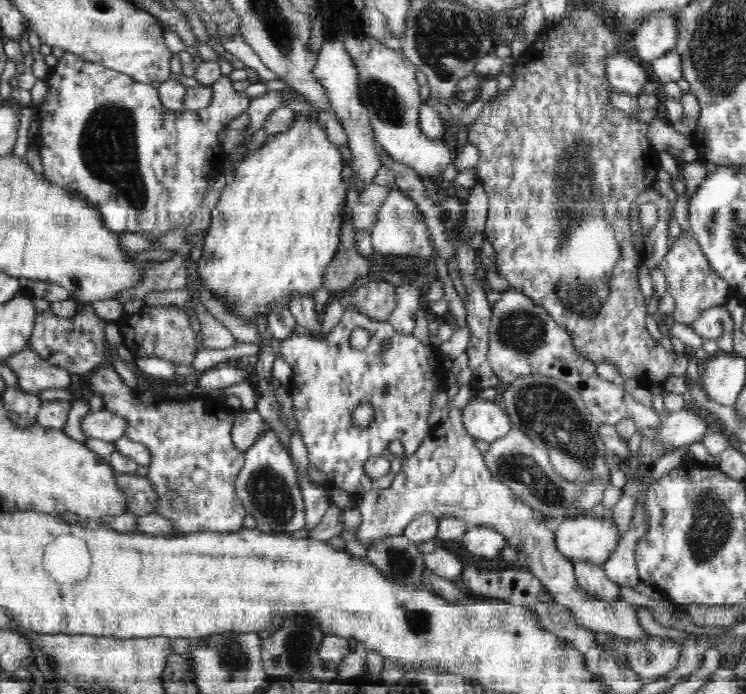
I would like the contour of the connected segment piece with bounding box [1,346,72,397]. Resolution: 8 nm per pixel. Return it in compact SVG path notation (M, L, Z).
M28 346L1 363L16 374L16 386L21 388L24 395L28 394L28 397L38 397L40 392L50 388L70 387L72 376L69 371L51 366Z

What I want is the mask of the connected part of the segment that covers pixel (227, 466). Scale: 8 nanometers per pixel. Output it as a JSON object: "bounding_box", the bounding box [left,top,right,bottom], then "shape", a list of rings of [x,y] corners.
{"bounding_box":[89,361,244,535],"shape":[[[110,361],[100,369],[96,369],[90,378],[89,387],[98,397],[104,399],[104,408],[126,419],[126,436],[130,440],[141,442],[150,449],[150,466],[146,474],[152,481],[154,491],[158,495],[156,514],[166,517],[174,525],[174,535],[185,535],[194,532],[228,533],[243,528],[244,507],[237,499],[234,483],[237,474],[244,464],[244,452],[240,452],[232,442],[232,423],[237,417],[225,403],[225,398],[208,399],[182,395],[175,399],[158,399],[155,402],[142,402],[139,392],[129,389],[117,374]]]}

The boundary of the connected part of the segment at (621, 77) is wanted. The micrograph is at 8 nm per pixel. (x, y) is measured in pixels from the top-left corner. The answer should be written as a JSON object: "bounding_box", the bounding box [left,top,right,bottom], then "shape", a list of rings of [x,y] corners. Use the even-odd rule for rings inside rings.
{"bounding_box":[605,53,649,97],"shape":[[[612,53],[605,62],[607,81],[615,91],[625,92],[632,97],[643,92],[644,84],[649,81],[648,72],[636,58],[632,59],[626,53]]]}

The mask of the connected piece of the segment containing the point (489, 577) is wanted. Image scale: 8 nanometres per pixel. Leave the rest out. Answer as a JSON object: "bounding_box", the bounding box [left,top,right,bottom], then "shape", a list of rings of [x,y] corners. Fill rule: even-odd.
{"bounding_box":[457,566,545,607],"shape":[[[466,566],[457,582],[469,594],[474,593],[488,599],[498,598],[507,603],[528,607],[544,602],[545,586],[525,567],[510,570],[480,572]]]}

